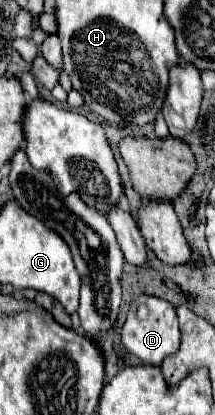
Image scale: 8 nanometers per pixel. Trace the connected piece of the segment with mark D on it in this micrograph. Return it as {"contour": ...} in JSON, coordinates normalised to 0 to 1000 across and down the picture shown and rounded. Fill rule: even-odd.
{"contour":[[[651,713],[642,723],[623,723],[623,728],[605,733],[595,766],[586,766],[577,786],[567,786],[558,810],[567,810],[577,839],[586,839],[605,853],[642,858],[642,863],[651,863],[660,872],[679,872],[679,877],[753,882],[763,867],[772,867],[781,858],[809,858],[809,853],[819,853],[819,839],[837,839],[837,795],[828,795],[819,742],[809,742],[791,728],[753,723],[753,718],[726,718],[726,713]],[[651,733],[679,733],[688,747],[698,747],[698,757],[688,757],[679,771],[642,771],[642,766],[633,766],[633,742],[642,742]]]}

